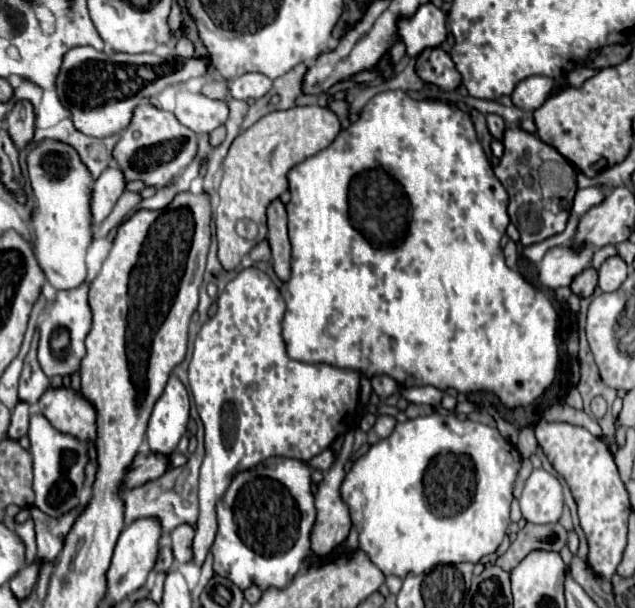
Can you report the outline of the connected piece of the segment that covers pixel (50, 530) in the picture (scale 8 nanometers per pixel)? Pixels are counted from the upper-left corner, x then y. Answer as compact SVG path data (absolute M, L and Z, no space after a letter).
M31 507L31 515L35 521L35 531L37 531L37 557L39 561L55 561L57 553L63 547L63 537L69 533L75 513L71 511L69 515L63 515L61 519L53 519L39 511L37 507Z

